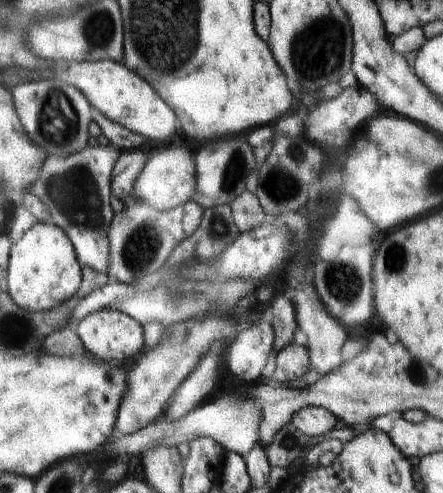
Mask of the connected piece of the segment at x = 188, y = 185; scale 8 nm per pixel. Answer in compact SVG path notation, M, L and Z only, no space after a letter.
M165 148L149 155L143 171L137 176L134 193L145 204L158 210L171 210L181 204L194 200L195 192L195 164L191 154L185 148Z

